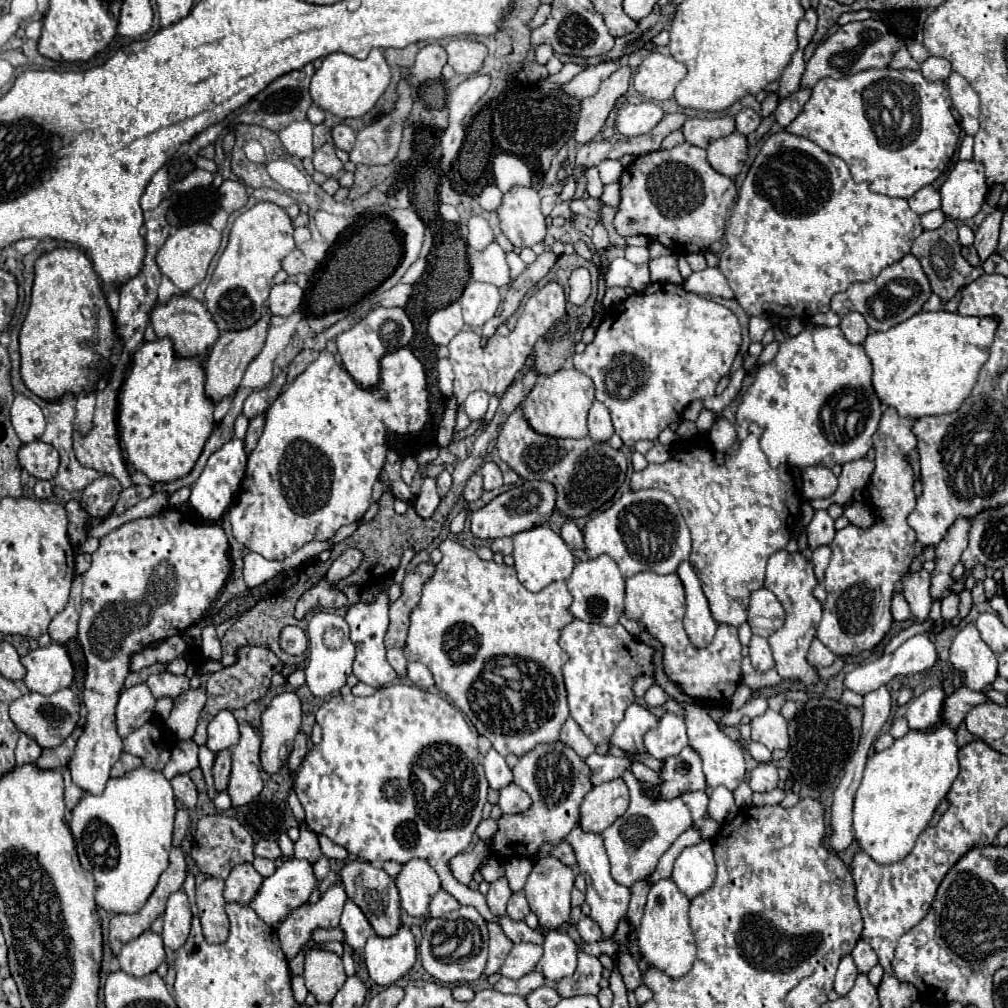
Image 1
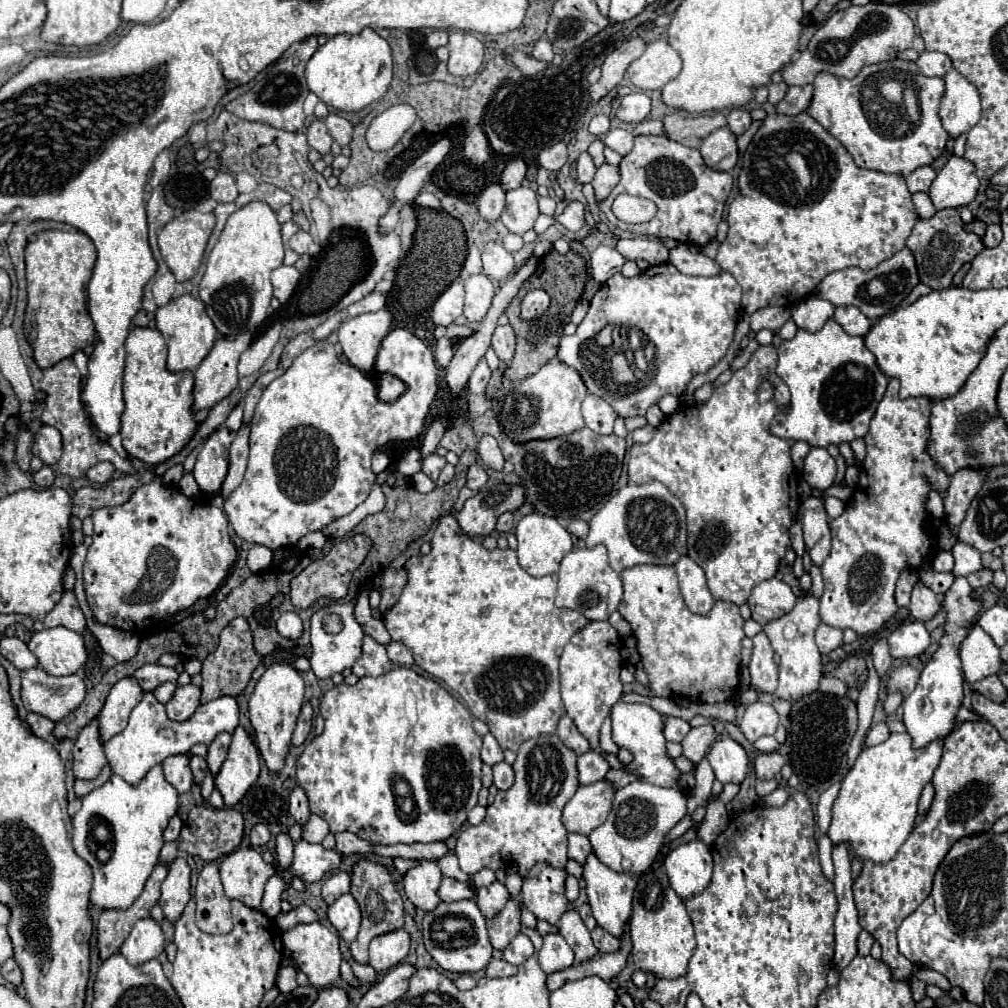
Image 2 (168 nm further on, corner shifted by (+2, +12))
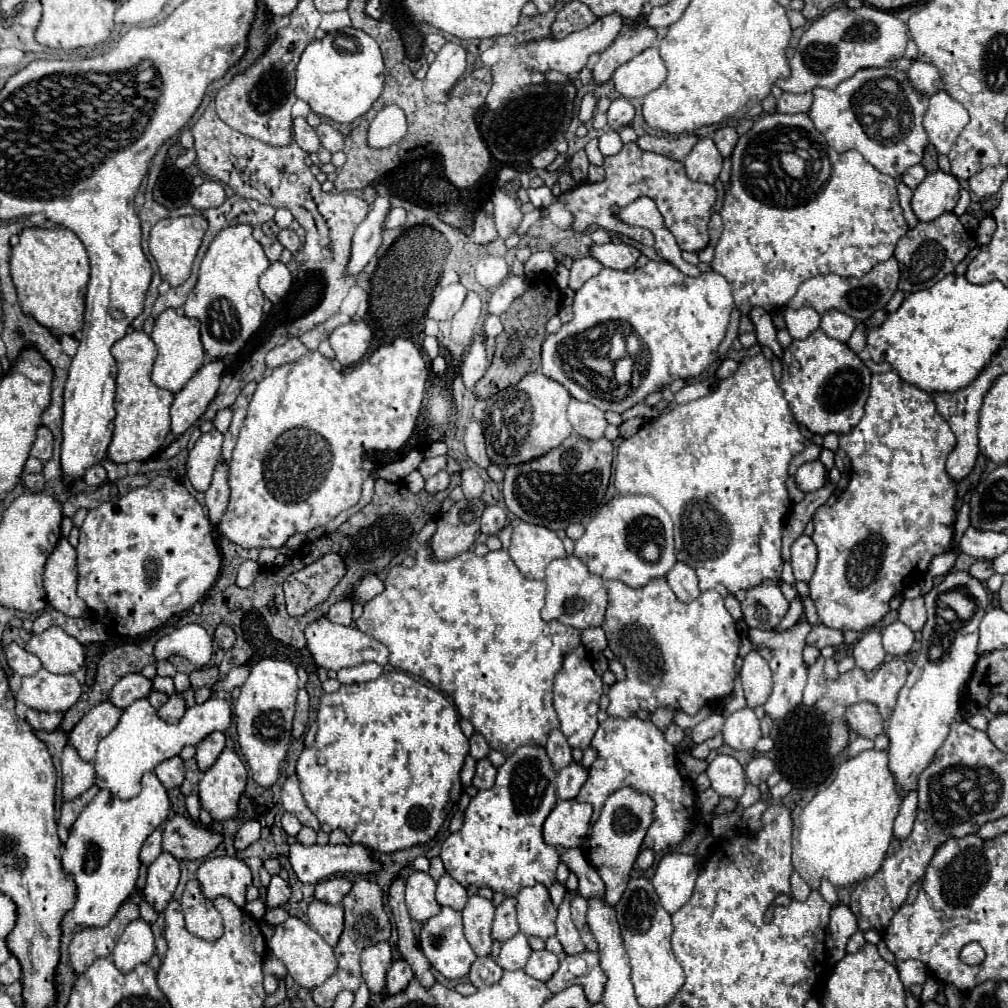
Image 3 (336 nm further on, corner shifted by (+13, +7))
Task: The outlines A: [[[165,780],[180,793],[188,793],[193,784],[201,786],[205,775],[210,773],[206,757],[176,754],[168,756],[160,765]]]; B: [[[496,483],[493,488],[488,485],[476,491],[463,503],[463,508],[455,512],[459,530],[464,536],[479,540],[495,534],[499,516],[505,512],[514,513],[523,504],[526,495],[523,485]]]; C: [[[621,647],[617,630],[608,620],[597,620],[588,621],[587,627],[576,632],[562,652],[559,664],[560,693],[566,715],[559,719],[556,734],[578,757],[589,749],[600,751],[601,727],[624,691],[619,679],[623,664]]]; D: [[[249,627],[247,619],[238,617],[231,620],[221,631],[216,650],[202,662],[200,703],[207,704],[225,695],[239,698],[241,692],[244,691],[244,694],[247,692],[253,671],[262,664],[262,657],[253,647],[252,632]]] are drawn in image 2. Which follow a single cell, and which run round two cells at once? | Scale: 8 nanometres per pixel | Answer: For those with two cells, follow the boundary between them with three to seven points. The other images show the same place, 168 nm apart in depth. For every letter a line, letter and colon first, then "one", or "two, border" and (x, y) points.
A: two, border (190, 755), (189, 767), (194, 783)
B: one
C: two, border (566, 715), (572, 721), (574, 727), (587, 740), (590, 748)
D: one

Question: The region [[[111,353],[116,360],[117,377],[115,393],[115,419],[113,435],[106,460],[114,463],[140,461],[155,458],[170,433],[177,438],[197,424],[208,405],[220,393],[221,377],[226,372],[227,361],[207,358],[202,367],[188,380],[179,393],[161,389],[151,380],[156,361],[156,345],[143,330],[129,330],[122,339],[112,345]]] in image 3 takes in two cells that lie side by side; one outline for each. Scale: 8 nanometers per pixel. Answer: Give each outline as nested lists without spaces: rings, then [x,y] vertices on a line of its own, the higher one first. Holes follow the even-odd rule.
[[[129,330],[129,333],[112,345],[111,353],[117,365],[114,401],[116,416],[106,460],[125,464],[130,461],[145,463],[161,452],[160,447],[171,433],[169,412],[175,393],[161,389],[152,382],[151,371],[157,350],[154,341],[143,330]]]
[[[208,357],[184,388],[175,393],[169,413],[171,433],[176,438],[197,424],[208,405],[220,393],[221,377],[226,367],[226,360]]]

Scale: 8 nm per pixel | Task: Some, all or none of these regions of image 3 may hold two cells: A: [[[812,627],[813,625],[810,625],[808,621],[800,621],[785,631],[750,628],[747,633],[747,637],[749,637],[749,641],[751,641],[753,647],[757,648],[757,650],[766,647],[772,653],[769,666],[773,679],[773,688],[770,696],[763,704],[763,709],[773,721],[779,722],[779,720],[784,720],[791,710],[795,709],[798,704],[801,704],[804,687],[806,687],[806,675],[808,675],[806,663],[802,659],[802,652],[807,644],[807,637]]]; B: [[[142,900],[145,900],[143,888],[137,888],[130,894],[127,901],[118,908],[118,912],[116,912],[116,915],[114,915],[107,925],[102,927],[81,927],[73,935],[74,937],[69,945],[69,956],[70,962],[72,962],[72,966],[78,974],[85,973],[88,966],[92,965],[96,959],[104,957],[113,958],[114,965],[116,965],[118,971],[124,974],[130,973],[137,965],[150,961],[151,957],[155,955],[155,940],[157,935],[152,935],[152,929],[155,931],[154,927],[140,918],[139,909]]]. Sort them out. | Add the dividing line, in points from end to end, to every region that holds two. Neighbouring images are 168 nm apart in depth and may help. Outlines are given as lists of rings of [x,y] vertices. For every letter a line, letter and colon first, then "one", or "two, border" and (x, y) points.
A: one
B: two, border (139, 918), (132, 920), (119, 934), (110, 956)

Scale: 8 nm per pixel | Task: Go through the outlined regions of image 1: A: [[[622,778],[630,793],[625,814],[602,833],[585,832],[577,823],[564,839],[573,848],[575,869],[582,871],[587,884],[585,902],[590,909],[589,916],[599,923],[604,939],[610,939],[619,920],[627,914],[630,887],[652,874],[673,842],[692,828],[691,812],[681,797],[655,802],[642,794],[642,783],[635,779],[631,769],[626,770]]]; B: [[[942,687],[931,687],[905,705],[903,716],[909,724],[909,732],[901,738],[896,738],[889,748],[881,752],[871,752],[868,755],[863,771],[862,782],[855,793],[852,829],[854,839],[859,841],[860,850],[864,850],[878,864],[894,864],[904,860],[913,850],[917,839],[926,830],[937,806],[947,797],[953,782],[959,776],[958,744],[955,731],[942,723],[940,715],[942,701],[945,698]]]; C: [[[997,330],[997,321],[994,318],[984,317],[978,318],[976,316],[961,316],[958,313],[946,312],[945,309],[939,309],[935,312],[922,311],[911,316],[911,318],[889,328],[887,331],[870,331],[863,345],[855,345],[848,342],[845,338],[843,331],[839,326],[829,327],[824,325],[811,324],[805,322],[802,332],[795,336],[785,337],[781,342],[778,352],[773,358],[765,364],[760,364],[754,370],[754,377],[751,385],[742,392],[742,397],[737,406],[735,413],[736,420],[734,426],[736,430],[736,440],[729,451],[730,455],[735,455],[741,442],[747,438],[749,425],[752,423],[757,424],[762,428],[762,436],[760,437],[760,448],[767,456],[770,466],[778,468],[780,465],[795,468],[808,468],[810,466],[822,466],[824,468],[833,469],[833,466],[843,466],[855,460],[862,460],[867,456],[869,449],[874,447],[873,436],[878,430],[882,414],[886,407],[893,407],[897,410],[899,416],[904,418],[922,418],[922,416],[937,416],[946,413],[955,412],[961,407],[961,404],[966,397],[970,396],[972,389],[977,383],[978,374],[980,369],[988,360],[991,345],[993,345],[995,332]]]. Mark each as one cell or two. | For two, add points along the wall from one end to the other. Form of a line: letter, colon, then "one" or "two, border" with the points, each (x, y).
A: two, border (602, 833), (610, 875), (617, 883), (629, 888)
B: two, border (941, 723), (928, 729), (910, 729)
C: two, border (863, 345), (862, 348), (872, 366), (871, 385), (884, 408)

